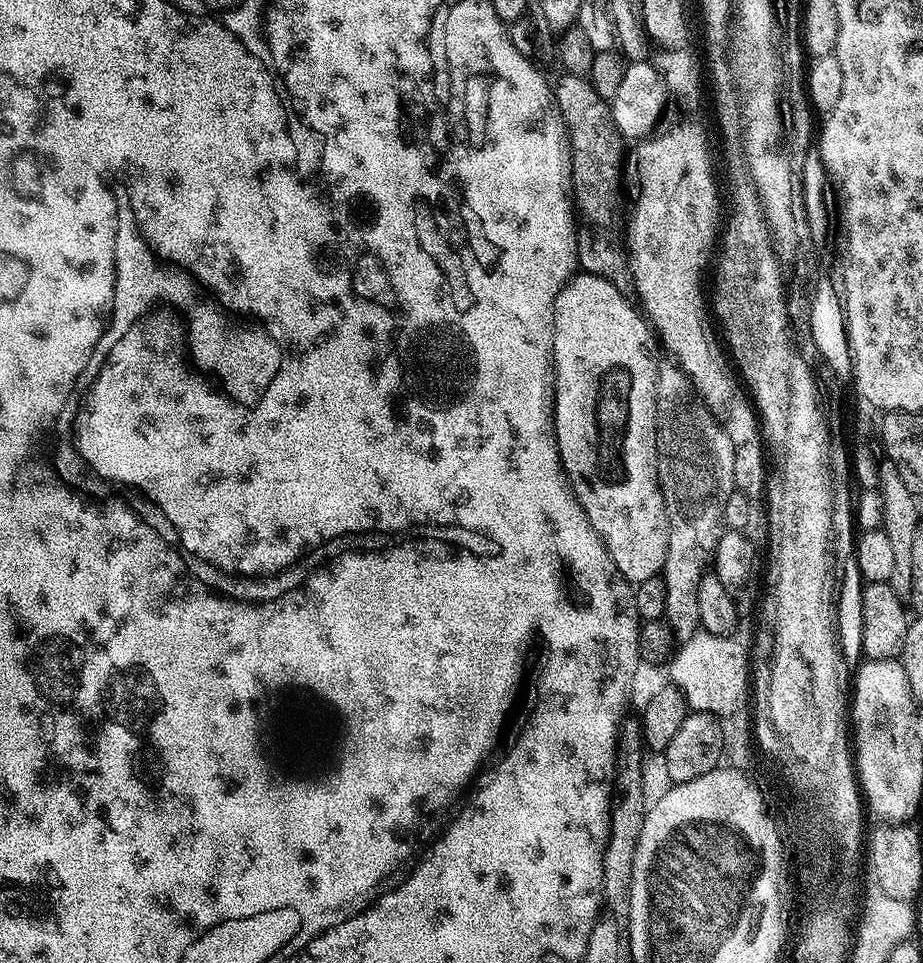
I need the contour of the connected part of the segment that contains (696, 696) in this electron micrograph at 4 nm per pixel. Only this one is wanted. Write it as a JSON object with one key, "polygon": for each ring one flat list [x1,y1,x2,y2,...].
{"polygon":[[704,629,683,641,668,670,669,679,687,698,691,711,706,712,720,718,736,713,750,698,750,652,737,637,710,634]]}

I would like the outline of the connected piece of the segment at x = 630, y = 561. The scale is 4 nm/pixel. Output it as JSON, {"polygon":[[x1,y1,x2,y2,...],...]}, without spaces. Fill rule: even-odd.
{"polygon":[[581,271,579,274,573,275,572,279,568,281,567,284,564,285,564,289,558,294,558,298,554,302,554,310,552,311,552,367,554,369,554,423,556,426,556,445,558,446,558,450,560,451,560,461,562,462,562,466,564,467,564,475,568,478,568,484,572,487,573,494,576,495,576,500,582,506,582,510,586,514,586,518,590,518,590,526,594,526,594,530,599,534,602,538,602,542,606,546,606,550,610,554,610,558,614,562,614,566,624,575,624,579,628,581,629,584,635,586,642,582,645,582,646,579,650,579,654,576,660,576,664,570,664,563,666,562,666,550,668,549,668,523,666,522,666,506,664,505,664,499,662,498,662,490,660,489,660,483,658,482,658,470,656,469,656,422,658,419,658,368,657,365,652,365,652,360,648,357,648,352,644,347,648,344,648,332,650,336,650,325,645,319,643,315,638,311,637,305,635,303,632,304,628,301,629,297,625,295,625,293,619,292,617,288,614,287,610,282,606,282,606,278,602,278,601,276,593,276,592,273],[626,364,632,364,632,462,626,462,626,464,632,464,632,466,628,466,628,478,626,480,622,480,624,484,622,486,618,486,618,492,614,492,614,498,612,498,612,492,610,492,610,498,608,498,608,494,606,494,606,488,604,488,604,476,602,478,598,478,598,474,594,472,594,438,596,438,596,432,598,432,598,422,602,420,602,414,606,416,608,412,610,412,610,406,612,406,612,438,616,440,616,436,620,436,620,430,622,428,626,428,628,424,630,424,630,414,624,414,624,394,626,394,626,370,628,370,628,366]]}

